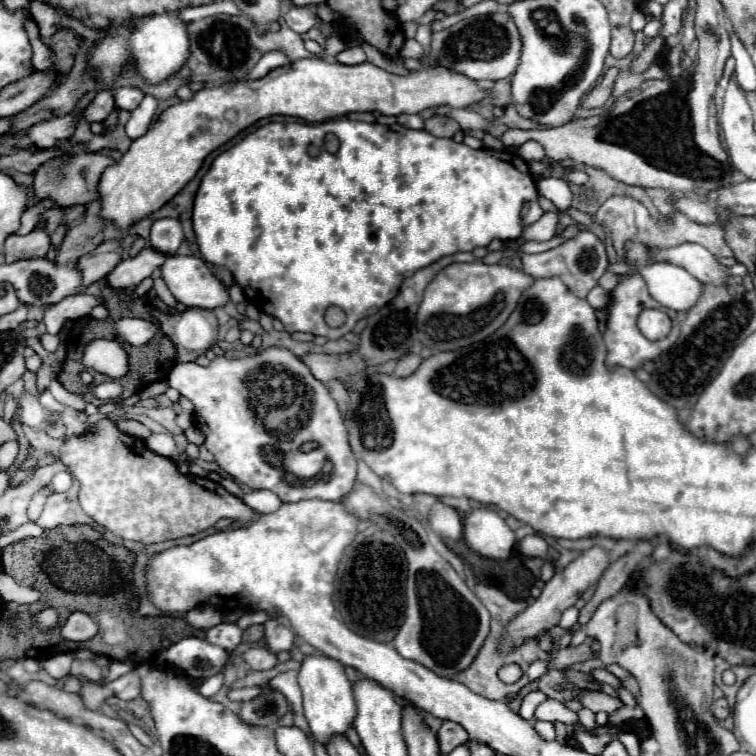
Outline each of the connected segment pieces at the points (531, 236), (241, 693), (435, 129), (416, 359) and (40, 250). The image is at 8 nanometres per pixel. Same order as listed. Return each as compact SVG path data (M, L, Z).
M544 213L538 223L524 229L522 239L526 239L526 241L548 241L556 235L556 227L558 227L558 213Z
M245 687L240 689L231 689L228 693L228 697L231 700L237 701L249 701L257 697L264 691L264 687Z
M432 115L430 119L424 121L424 129L432 133L434 137L452 137L460 127L454 119L444 117L444 115Z
M406 353L402 359L398 359L394 375L396 377L408 377L410 373L414 373L418 369L420 363L422 363L422 357L418 353Z
M40 221L40 225L28 233L28 235L10 235L4 245L4 257L6 263L18 261L18 259L36 259L44 257L50 249L50 235L46 231L46 223Z

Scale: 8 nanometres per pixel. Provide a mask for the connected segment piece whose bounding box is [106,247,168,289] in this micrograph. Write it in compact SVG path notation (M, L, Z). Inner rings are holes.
M144 247L136 257L128 257L114 271L110 271L108 285L116 289L134 289L142 279L150 277L154 269L158 269L168 255L162 255L160 251L154 251L154 247Z

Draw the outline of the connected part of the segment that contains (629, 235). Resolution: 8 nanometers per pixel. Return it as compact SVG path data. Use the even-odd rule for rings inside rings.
M614 195L610 197L596 213L594 217L596 223L604 225L606 229L610 229L610 237L612 237L612 243L614 243L614 249L618 253L618 261L626 263L626 243L628 241L634 241L634 243L642 243L644 247L648 249L666 249L666 247L676 247L676 245L682 245L682 243L698 243L706 249L714 249L712 253L715 256L728 258L733 257L733 251L728 247L728 244L724 241L724 231L720 225L702 225L702 223L696 223L692 219L688 219L686 215L682 213L674 213L672 217L664 217L660 221L656 221L654 217L650 217L648 209L628 197L628 195Z

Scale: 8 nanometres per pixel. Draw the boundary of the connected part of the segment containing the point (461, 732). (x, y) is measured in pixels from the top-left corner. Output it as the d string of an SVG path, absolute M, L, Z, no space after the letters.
M444 721L444 725L438 731L438 743L440 743L440 751L442 753L450 753L452 749L456 749L458 745L468 741L468 733L462 725L454 723L454 721Z

